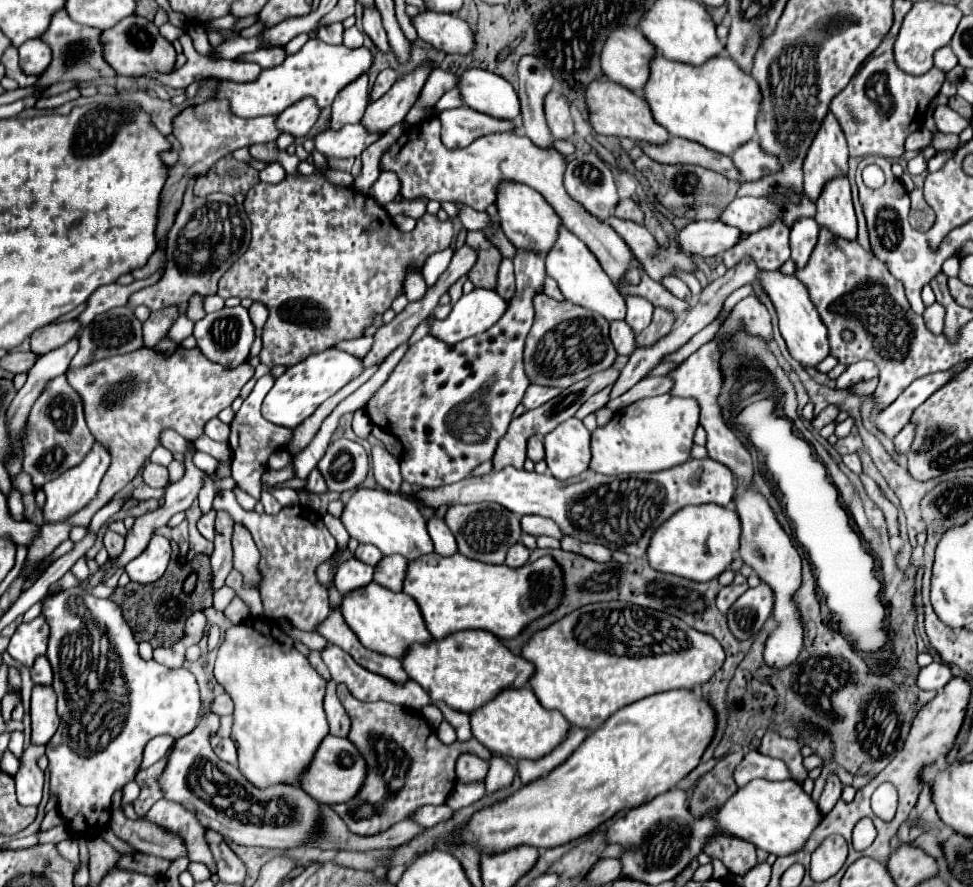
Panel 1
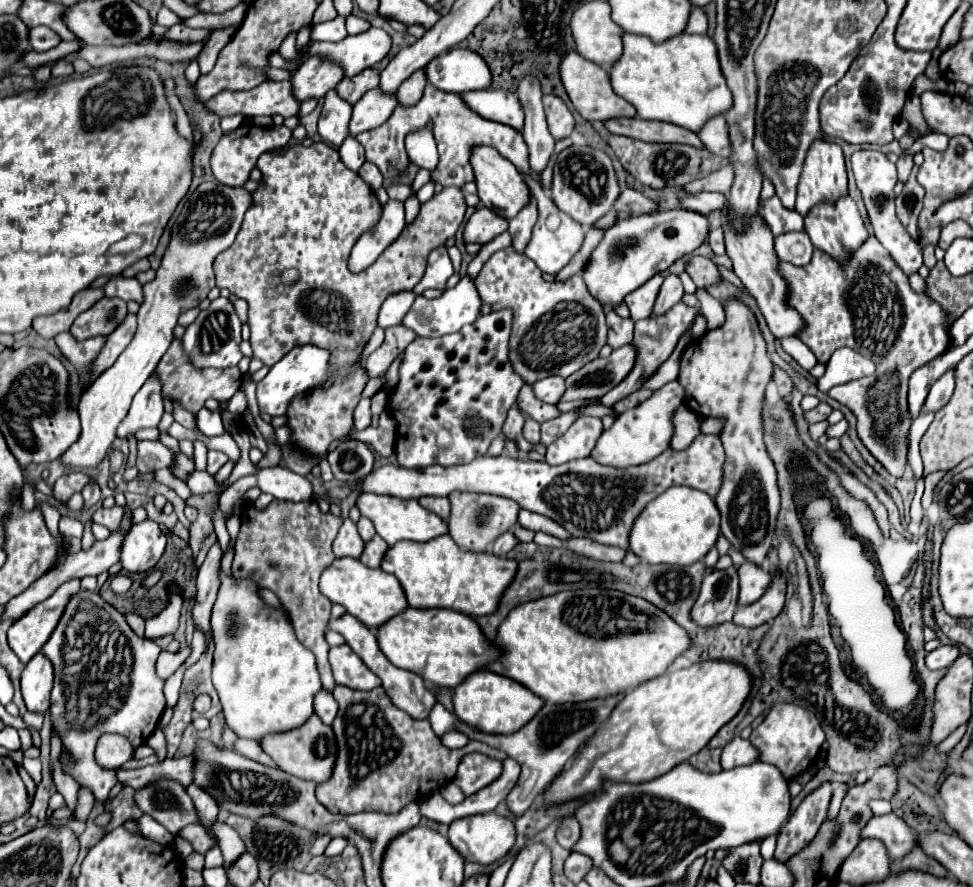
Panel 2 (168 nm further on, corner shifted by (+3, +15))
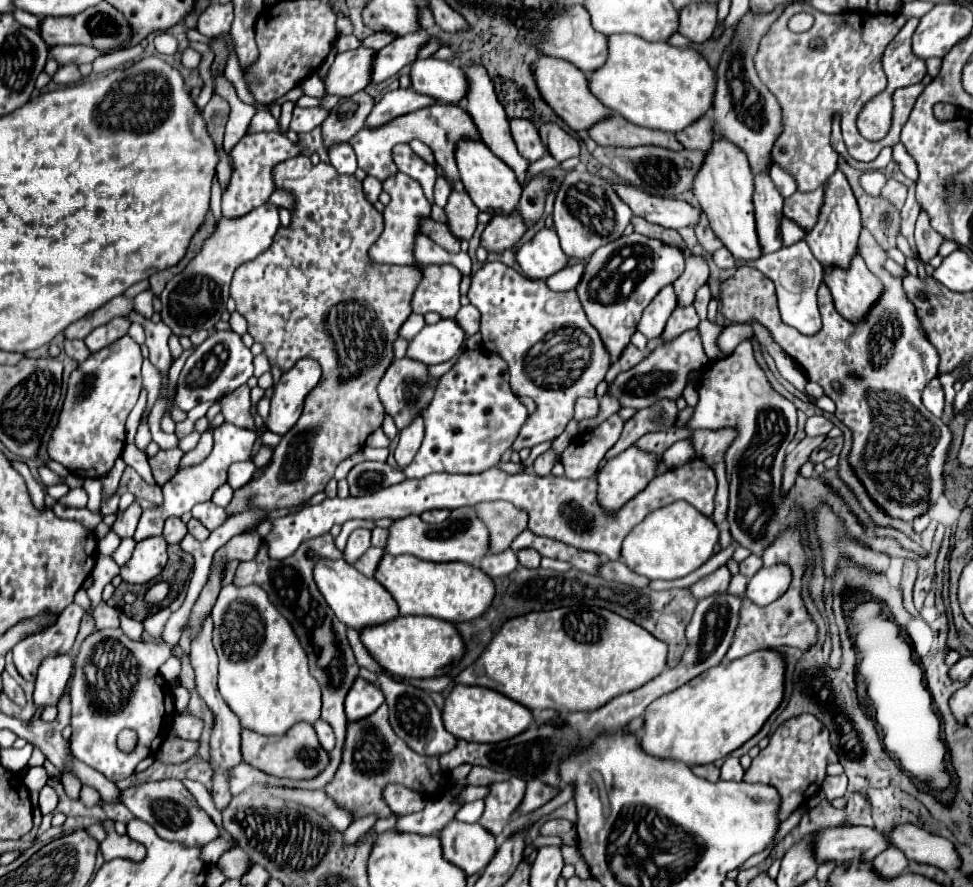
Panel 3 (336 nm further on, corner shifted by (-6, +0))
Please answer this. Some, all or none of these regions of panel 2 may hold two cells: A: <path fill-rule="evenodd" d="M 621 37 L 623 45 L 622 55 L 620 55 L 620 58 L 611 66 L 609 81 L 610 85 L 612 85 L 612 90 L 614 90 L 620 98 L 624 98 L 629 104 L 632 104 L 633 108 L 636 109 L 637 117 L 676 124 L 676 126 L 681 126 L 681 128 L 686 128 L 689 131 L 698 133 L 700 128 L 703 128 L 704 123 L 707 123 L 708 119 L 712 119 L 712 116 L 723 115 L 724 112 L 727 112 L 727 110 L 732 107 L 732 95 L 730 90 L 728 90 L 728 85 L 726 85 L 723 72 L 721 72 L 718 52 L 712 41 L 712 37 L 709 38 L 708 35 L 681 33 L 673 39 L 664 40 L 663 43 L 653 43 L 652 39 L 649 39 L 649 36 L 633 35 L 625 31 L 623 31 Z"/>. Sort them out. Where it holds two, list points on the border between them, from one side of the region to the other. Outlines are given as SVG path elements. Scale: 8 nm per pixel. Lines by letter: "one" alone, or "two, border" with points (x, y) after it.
A: one

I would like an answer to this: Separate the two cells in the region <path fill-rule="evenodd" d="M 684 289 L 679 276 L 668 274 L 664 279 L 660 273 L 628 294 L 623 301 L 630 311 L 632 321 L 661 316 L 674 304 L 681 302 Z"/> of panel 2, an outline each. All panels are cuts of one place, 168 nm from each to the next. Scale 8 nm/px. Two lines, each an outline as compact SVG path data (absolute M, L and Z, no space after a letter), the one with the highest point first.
M658 273L651 280L642 284L640 288L626 296L623 303L628 307L632 321L651 318L656 297L658 297L664 280L662 275Z
M668 274L656 297L651 317L661 316L668 312L674 304L681 302L683 294L685 293L679 276Z

